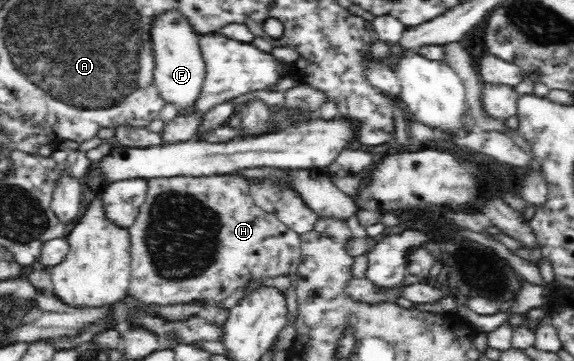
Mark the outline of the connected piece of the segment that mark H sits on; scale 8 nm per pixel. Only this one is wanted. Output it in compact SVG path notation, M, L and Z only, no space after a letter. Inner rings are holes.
M176 175L176 177L154 177L146 180L148 191L146 191L146 199L139 210L138 218L132 228L127 229L130 235L130 254L131 254L131 281L129 293L134 294L136 299L141 302L150 304L183 304L184 302L206 302L206 305L222 305L222 301L230 297L238 287L244 287L249 281L254 279L268 279L280 275L294 276L298 266L304 260L302 252L301 235L292 231L282 221L273 214L262 210L254 202L250 183L240 176L232 175L208 175L205 177L183 177Z

